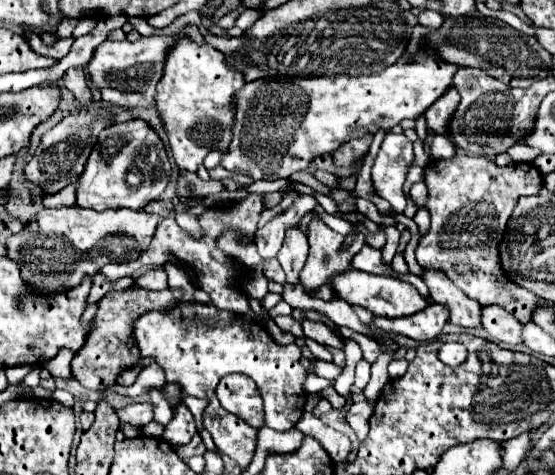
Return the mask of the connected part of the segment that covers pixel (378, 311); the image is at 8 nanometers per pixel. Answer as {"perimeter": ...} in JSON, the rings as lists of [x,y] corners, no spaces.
{"perimeter":[[[345,270],[343,274],[335,274],[331,278],[331,288],[337,298],[345,300],[351,306],[363,306],[375,316],[385,316],[385,318],[401,318],[401,316],[411,316],[427,306],[427,300],[407,282],[401,282],[397,278],[385,278],[385,276],[375,276],[369,272],[361,270]]]}

